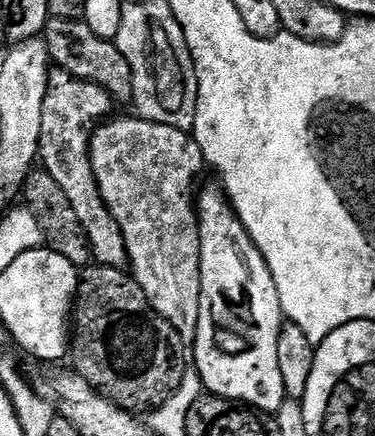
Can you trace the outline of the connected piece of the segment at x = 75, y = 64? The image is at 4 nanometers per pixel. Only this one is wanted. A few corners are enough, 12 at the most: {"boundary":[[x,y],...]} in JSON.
{"boundary":[[80,19],[43,33],[60,71],[129,104],[133,75],[116,43]]}

